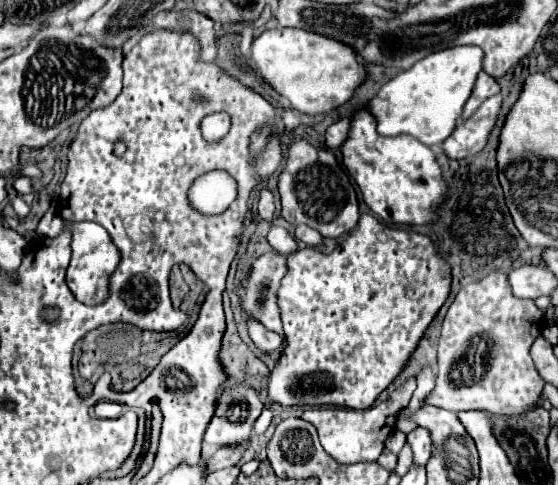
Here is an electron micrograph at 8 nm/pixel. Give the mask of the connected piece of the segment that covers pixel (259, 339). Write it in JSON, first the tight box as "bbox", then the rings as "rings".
{"bbox":[247,319,283,352],"rings":[[[254,319],[247,320],[247,328],[253,344],[261,350],[261,352],[271,352],[271,350],[277,350],[281,344],[283,344],[283,338],[275,332],[269,332],[269,330],[263,330],[261,326],[258,328],[258,321]]]}

